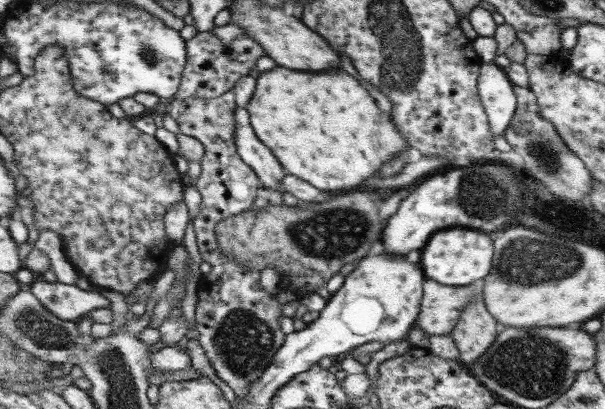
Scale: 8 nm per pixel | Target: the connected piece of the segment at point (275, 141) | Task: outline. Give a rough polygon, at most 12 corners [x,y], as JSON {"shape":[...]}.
{"shape":[[347,71],[260,72],[257,137],[351,191],[411,145]]}

